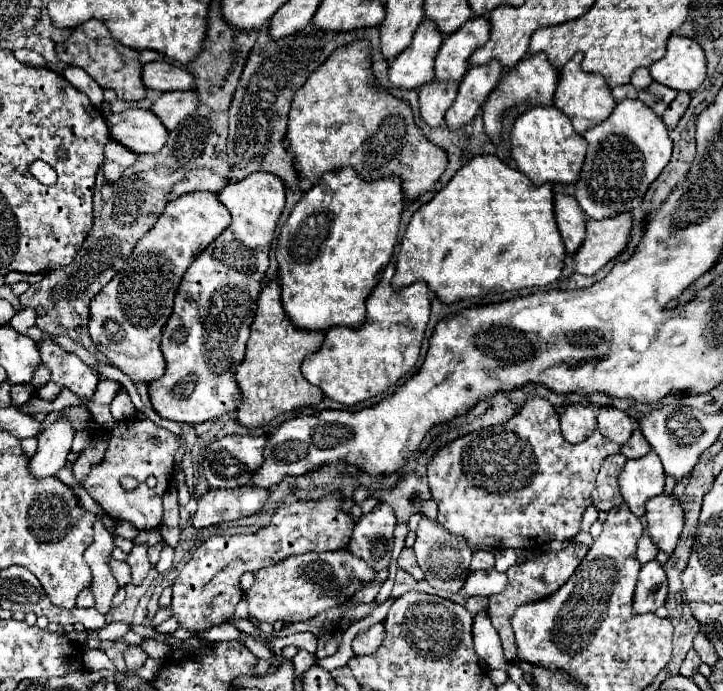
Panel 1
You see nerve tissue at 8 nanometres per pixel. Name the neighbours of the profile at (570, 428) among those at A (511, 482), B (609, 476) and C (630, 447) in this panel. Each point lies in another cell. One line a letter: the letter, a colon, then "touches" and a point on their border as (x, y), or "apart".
A: touches (566, 439)
B: apart
C: apart

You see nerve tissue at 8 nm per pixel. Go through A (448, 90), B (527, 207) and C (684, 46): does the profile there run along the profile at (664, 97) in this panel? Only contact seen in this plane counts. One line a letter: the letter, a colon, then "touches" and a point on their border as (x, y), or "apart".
A: apart
B: apart
C: touches (666, 85)

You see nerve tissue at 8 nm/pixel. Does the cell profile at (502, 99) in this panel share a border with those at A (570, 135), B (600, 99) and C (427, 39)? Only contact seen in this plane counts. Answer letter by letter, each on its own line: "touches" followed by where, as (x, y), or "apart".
A: touches (540, 105)
B: touches (556, 86)
C: apart

